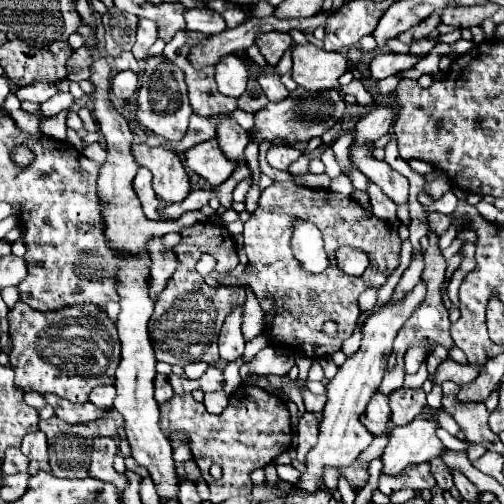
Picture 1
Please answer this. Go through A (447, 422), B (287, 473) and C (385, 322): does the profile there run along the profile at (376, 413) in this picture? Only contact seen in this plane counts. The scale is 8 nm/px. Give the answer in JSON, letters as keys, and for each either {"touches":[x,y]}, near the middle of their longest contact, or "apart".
{"A":"apart","B":"apart","C":{"touches":[360,419]}}

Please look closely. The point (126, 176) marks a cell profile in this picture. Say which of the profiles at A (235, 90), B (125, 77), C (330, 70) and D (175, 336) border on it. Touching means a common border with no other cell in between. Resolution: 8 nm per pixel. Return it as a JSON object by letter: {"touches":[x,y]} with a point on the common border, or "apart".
{"A":"apart","B":{"touches":[110,79]},"C":"apart","D":{"touches":[148,333]}}

